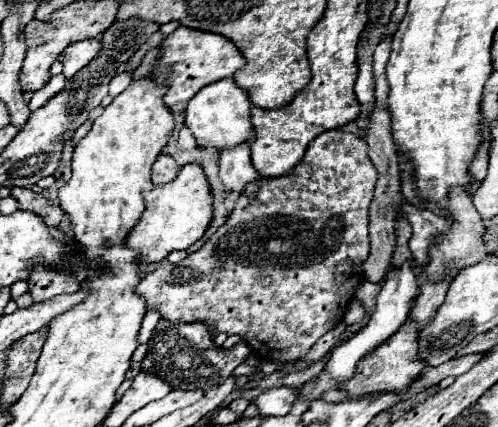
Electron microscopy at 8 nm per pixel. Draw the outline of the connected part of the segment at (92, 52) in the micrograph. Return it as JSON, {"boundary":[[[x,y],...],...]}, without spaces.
{"boundary":[[[82,40],[78,44],[72,44],[62,52],[62,64],[64,64],[64,76],[72,78],[76,72],[80,72],[94,56],[102,52],[102,44],[98,40]]]}

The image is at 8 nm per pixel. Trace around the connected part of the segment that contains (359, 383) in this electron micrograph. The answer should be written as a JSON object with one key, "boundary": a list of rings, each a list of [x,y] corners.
{"boundary":[[[408,320],[408,324],[402,326],[402,330],[398,330],[386,344],[378,346],[374,352],[370,352],[370,356],[364,356],[358,362],[358,370],[354,374],[354,378],[350,382],[346,382],[346,386],[342,386],[350,396],[360,396],[360,394],[368,394],[368,392],[390,392],[390,394],[398,394],[398,392],[406,392],[406,388],[410,388],[410,384],[420,376],[420,372],[424,372],[428,364],[422,364],[422,360],[418,360],[418,330],[416,324]]]}

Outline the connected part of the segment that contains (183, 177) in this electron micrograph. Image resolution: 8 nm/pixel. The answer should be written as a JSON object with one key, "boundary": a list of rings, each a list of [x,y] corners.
{"boundary":[[[186,164],[172,182],[156,186],[146,194],[146,208],[138,224],[126,236],[126,246],[138,250],[138,264],[162,262],[172,250],[186,250],[194,244],[212,220],[212,194],[210,184],[198,164]]]}

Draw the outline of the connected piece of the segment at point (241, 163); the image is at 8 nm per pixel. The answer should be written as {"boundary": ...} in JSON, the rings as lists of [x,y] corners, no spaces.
{"boundary":[[[240,144],[232,150],[220,152],[220,180],[226,194],[242,194],[252,182],[258,180],[258,172],[250,162],[250,144]]]}

